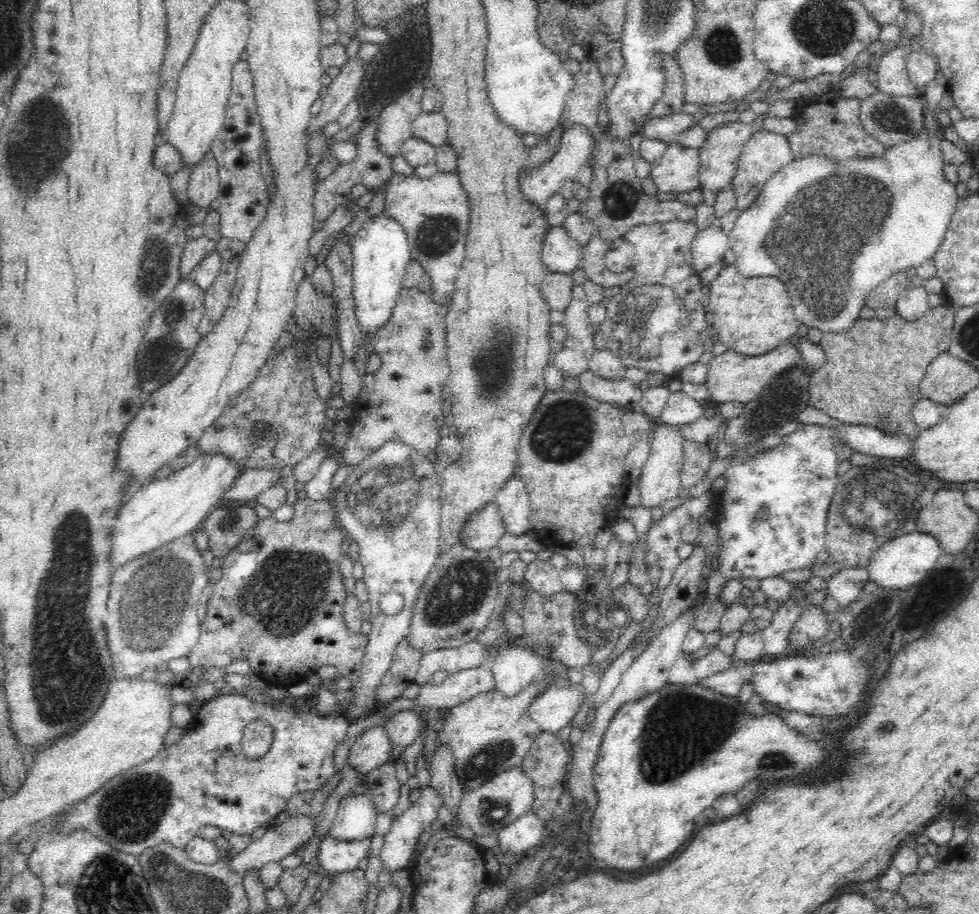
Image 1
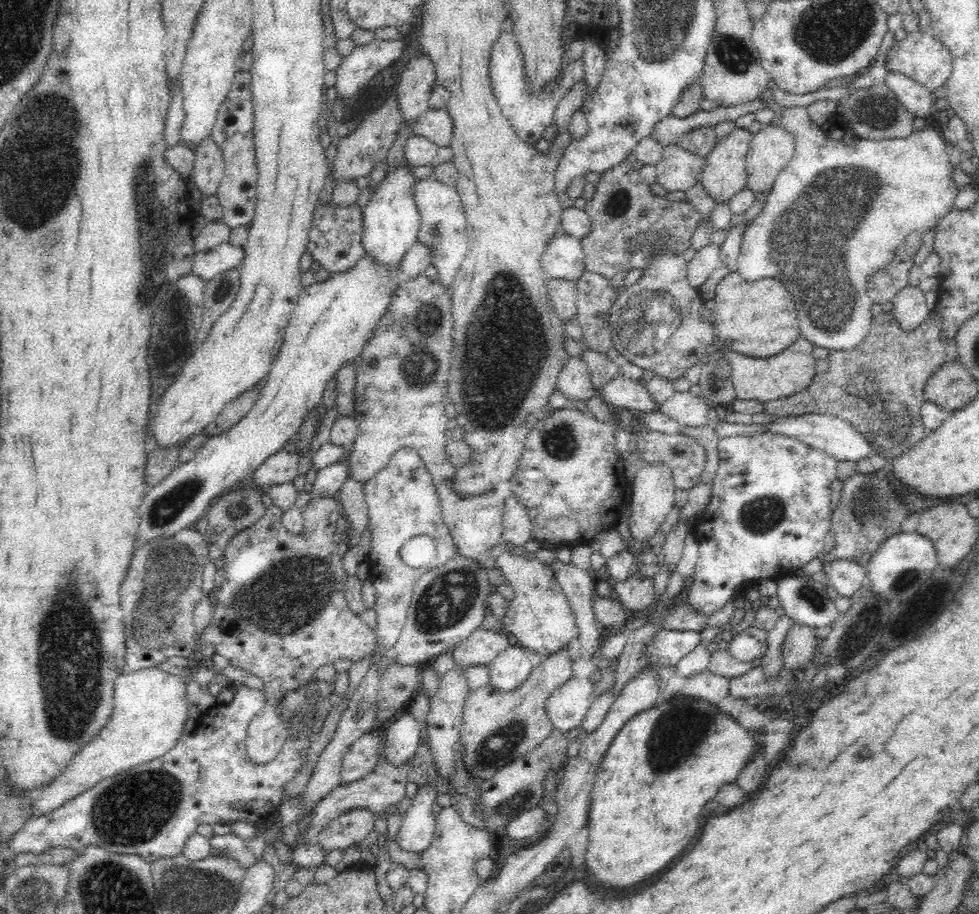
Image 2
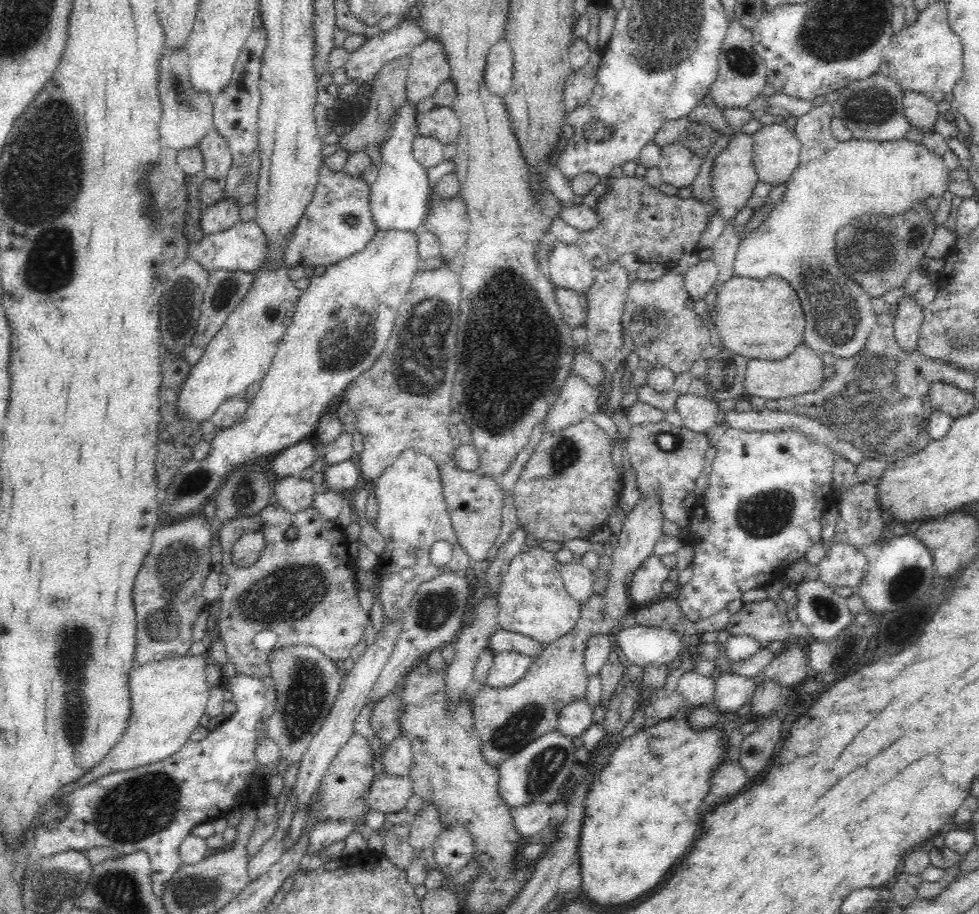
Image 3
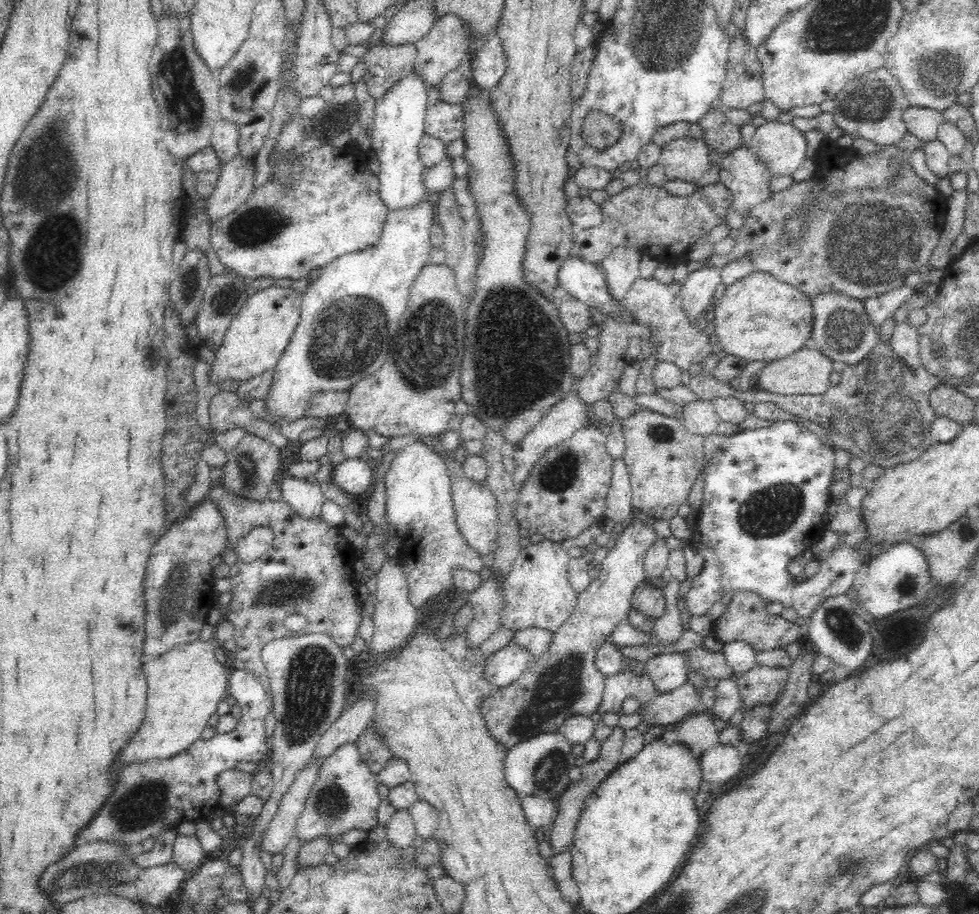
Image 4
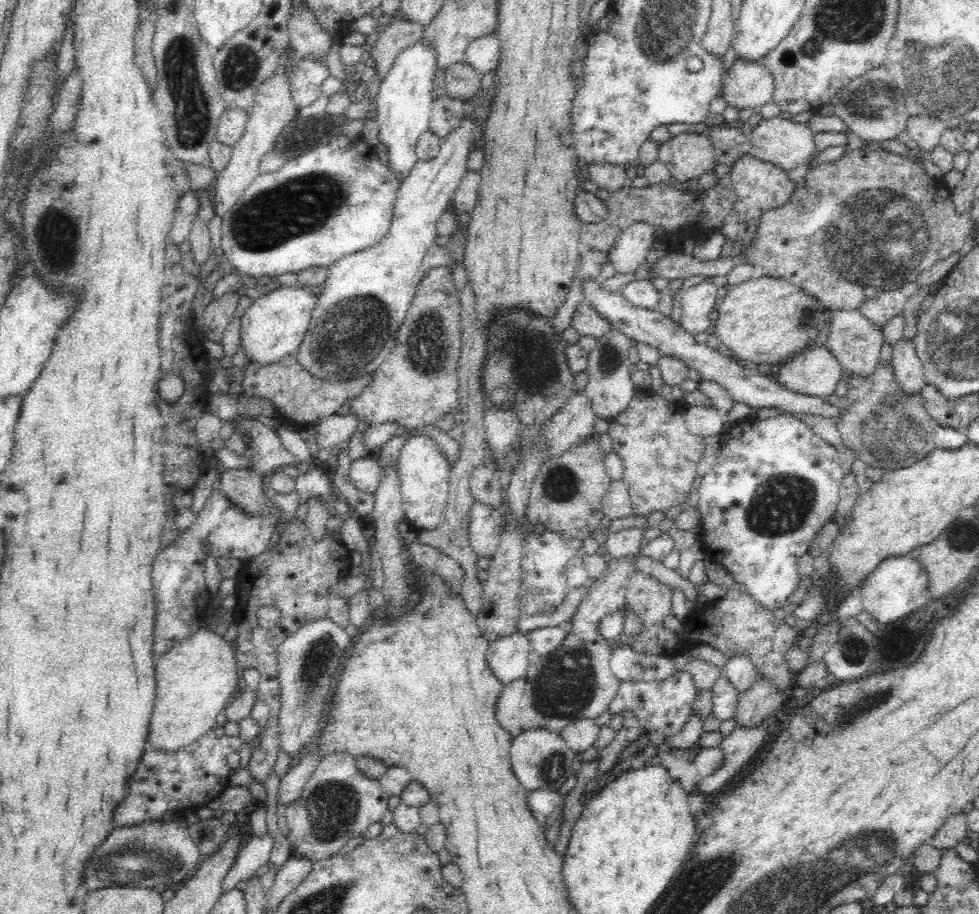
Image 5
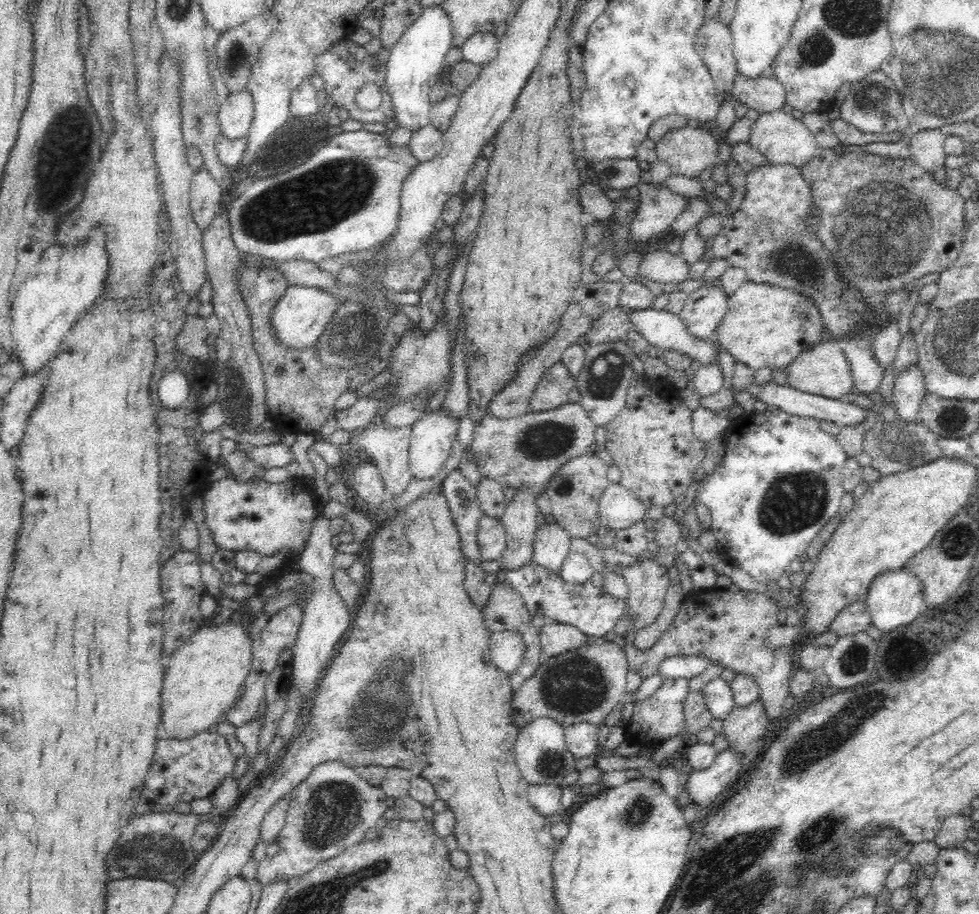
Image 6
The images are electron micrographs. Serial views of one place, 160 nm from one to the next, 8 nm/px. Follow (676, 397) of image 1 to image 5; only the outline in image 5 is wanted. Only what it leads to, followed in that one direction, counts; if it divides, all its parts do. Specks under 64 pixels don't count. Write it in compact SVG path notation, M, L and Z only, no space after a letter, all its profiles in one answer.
M688 404L684 408L683 415L688 432L692 434L701 437L722 434L722 424L725 418L712 406Z

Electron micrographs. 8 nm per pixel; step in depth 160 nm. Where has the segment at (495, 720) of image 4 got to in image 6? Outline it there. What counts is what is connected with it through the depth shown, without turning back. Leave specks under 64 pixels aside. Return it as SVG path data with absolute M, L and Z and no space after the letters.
M586 640L581 648L573 652L568 650L544 658L541 666L519 688L512 690L510 721L518 728L542 717L556 719L564 726L578 722L598 725L627 692L627 658L615 644L610 647L588 646Z

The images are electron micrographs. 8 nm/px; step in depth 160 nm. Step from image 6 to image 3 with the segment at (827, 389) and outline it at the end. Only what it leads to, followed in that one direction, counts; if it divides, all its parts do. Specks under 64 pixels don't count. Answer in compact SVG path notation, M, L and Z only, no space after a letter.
M800 343L786 358L776 360L748 359L746 362L746 374L744 376L743 397L760 397L764 400L776 400L812 392L822 384L825 379L822 376L821 354Z

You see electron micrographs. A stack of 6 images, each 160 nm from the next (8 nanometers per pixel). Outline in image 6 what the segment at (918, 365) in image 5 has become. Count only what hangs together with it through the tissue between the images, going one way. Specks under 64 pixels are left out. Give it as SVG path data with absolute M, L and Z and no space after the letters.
M910 364L895 377L892 400L895 410L904 422L917 421L922 398L927 393L923 372L917 364Z

